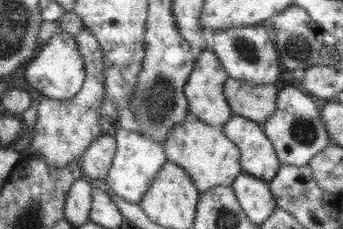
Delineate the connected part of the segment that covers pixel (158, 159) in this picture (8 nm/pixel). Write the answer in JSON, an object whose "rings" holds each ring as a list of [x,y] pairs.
{"rings":[[[118,127],[114,139],[116,139],[117,145],[116,154],[108,171],[106,182],[114,194],[126,202],[140,204],[139,202],[150,188],[160,167],[167,161],[163,144],[156,142],[156,140],[150,140],[146,136],[140,136],[136,132],[124,129],[124,127]]]}

